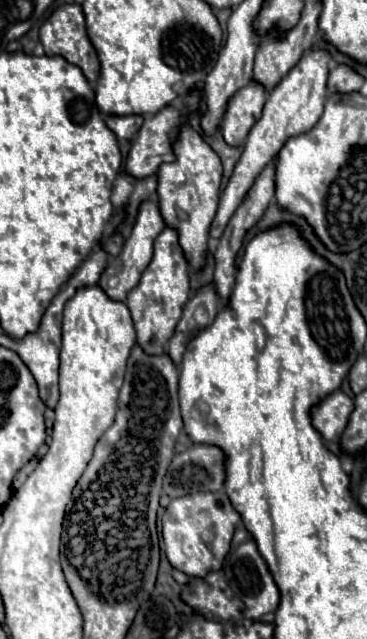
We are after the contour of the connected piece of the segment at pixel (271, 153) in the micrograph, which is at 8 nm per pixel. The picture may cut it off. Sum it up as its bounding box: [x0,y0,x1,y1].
[210,51,330,239]

